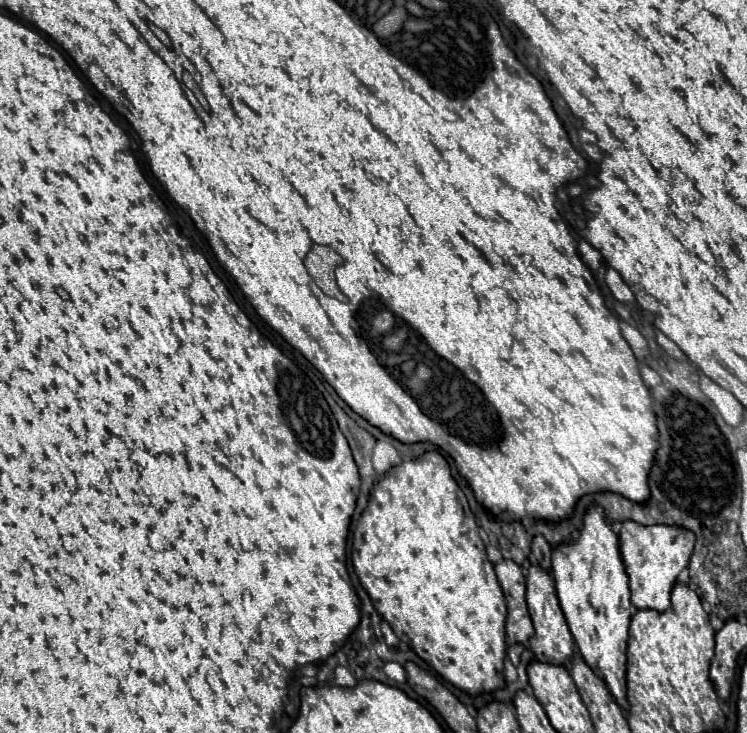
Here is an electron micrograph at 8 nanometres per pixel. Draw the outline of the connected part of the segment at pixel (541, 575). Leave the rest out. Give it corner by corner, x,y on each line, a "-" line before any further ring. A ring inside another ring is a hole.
530,564
528,576
526,576
526,602
530,610
530,618
534,622
534,636
530,638
530,648
534,656
542,662
552,662
552,664
566,664
566,660
574,652
574,640
570,634
570,628
566,624
564,612
560,608
556,588
554,588
554,578
548,570
544,570
540,564

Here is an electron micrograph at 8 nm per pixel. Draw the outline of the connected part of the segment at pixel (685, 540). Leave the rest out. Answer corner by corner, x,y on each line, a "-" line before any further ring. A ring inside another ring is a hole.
626,520
620,530
620,552
626,564
626,572
630,578
632,590
632,604
640,610
654,608
654,610
668,610
670,608
670,592
672,586
688,566
690,554
694,550
696,536
688,532
688,528
680,528
678,524
652,524
644,526
634,520

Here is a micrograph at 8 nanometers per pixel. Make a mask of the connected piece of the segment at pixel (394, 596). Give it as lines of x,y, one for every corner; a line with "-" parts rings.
438,450
424,452
416,460
400,462
374,484
368,506
354,530
352,564
374,608
392,626
394,634
444,680
470,694
492,692
504,686
504,594
494,566
486,556
468,500
454,480
448,460

